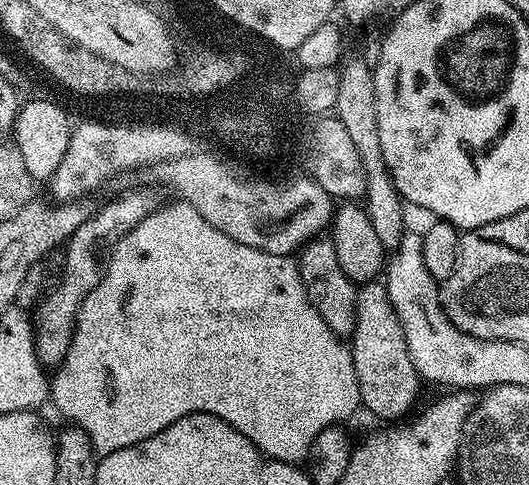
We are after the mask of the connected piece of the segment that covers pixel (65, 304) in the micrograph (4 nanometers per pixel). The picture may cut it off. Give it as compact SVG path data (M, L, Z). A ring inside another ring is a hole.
M131 190L128 194L119 194L112 202L104 204L100 210L96 209L73 232L73 236L66 243L67 263L63 266L63 275L59 278L59 283L50 290L49 293L38 303L33 314L33 325L35 328L35 351L44 367L57 368L65 360L69 352L69 344L73 340L75 331L75 321L79 315L81 304L93 288L99 286L99 282L105 276L109 268L111 253L115 251L115 246L127 233L145 216L149 216L154 210L160 209L161 201L151 190Z

